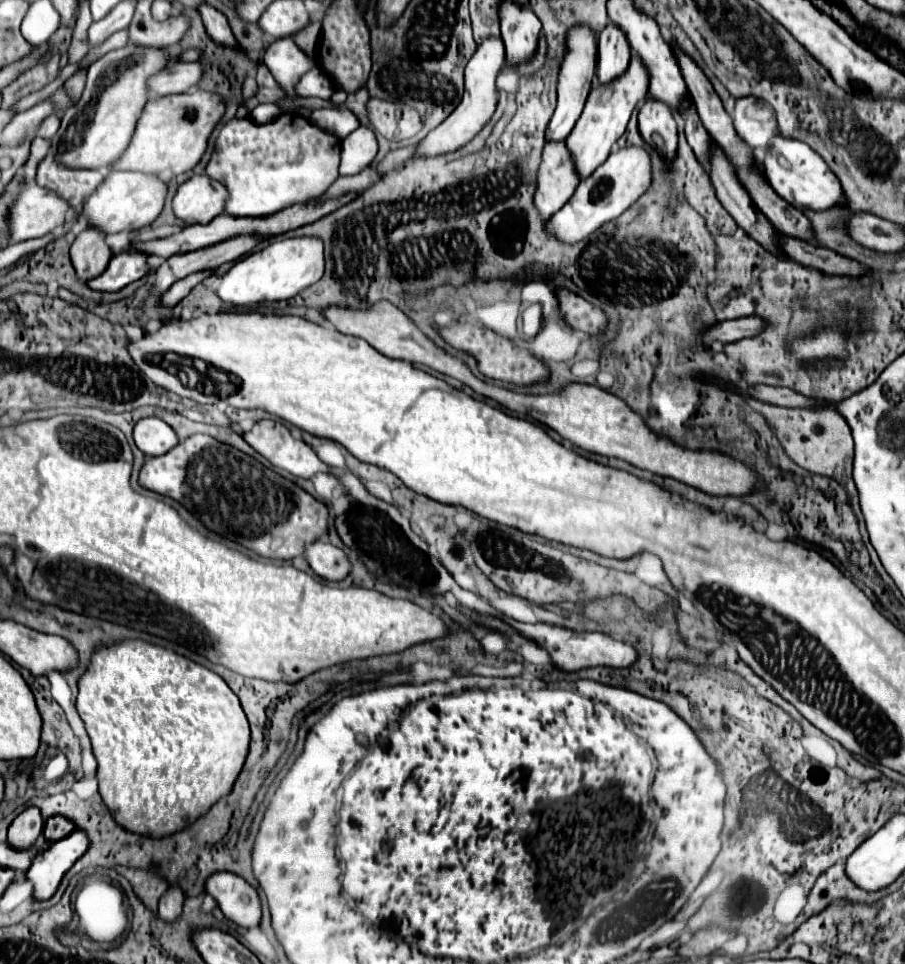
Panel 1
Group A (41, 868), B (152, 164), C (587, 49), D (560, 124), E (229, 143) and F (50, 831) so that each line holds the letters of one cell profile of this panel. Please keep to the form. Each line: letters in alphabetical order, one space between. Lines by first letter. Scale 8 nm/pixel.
A
B
C D
E
F

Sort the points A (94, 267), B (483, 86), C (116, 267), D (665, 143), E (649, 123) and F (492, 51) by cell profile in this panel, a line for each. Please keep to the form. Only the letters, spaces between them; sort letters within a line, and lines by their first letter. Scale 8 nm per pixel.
A
B F
C
D E

